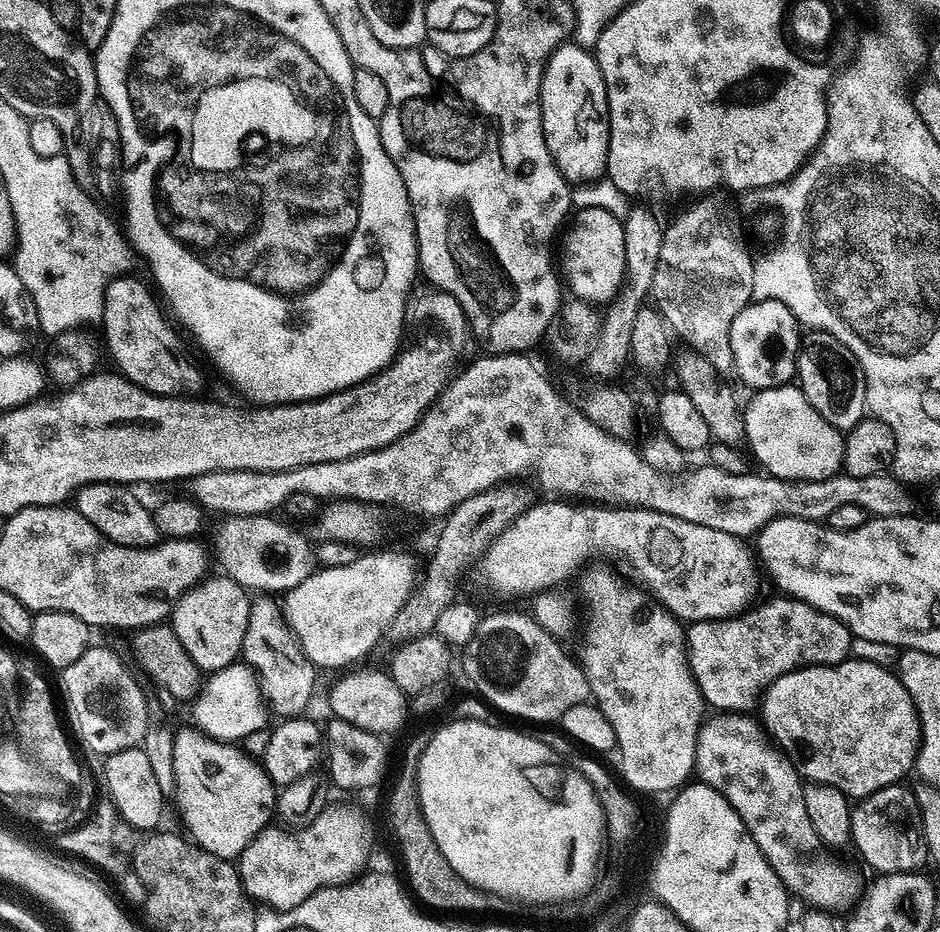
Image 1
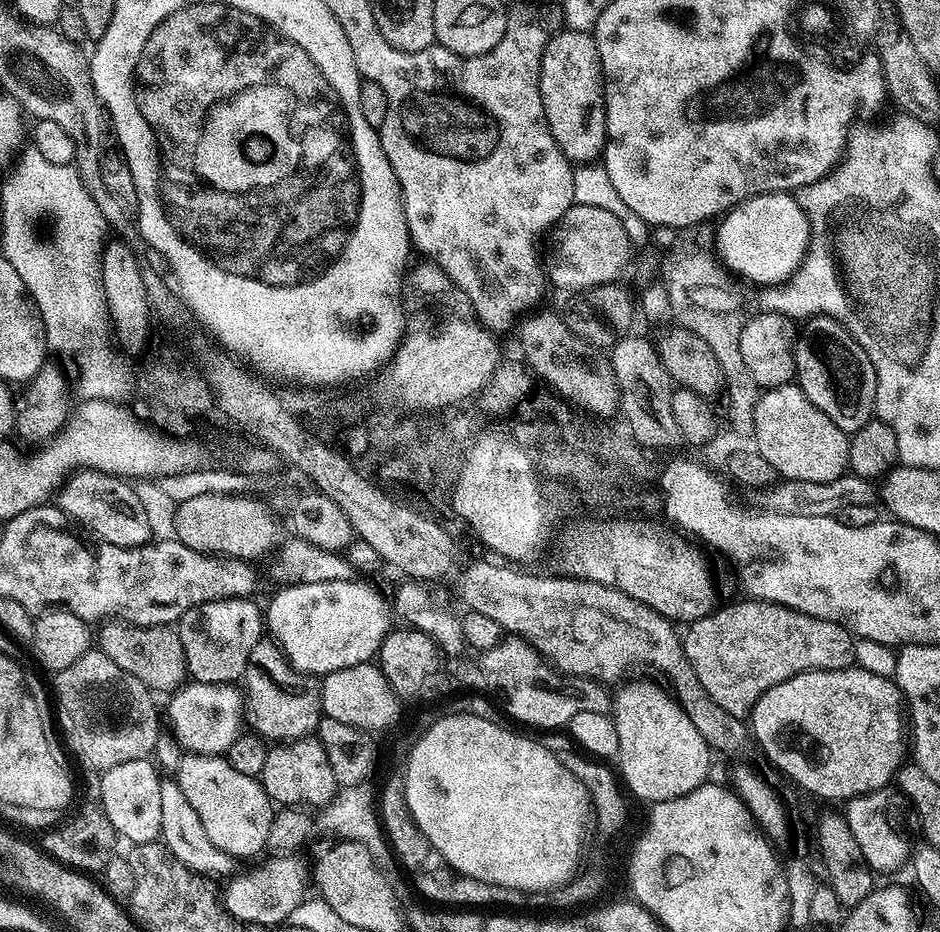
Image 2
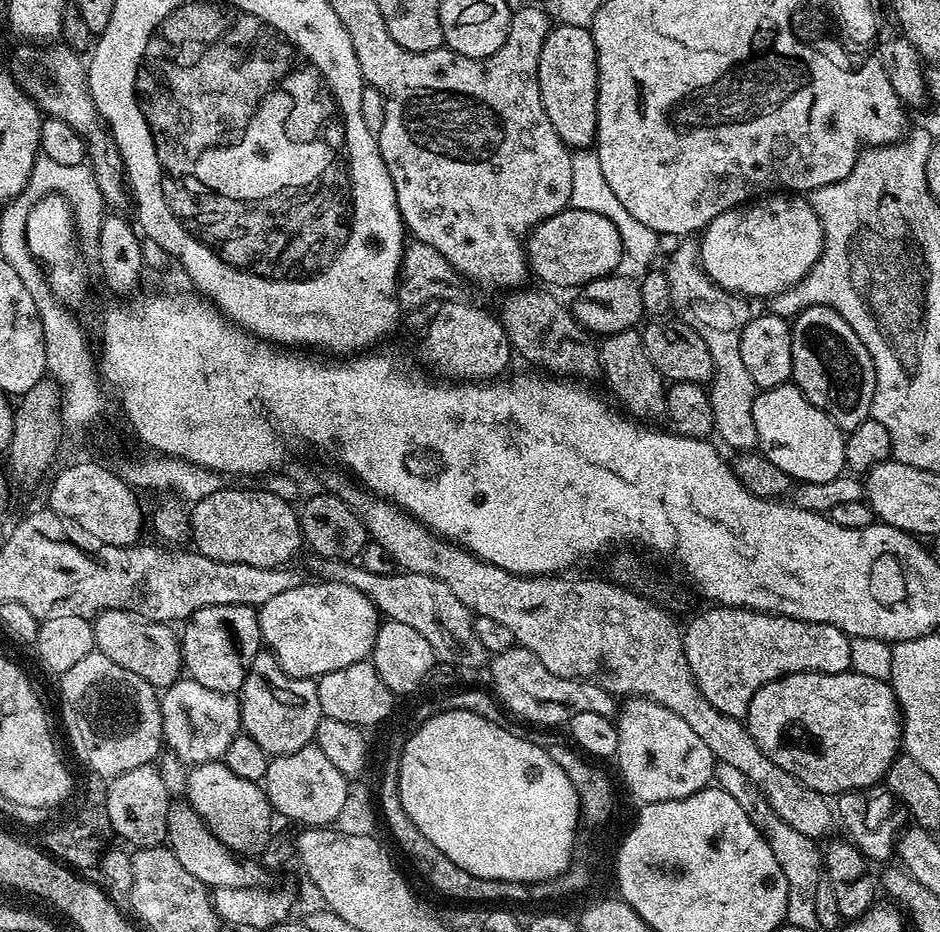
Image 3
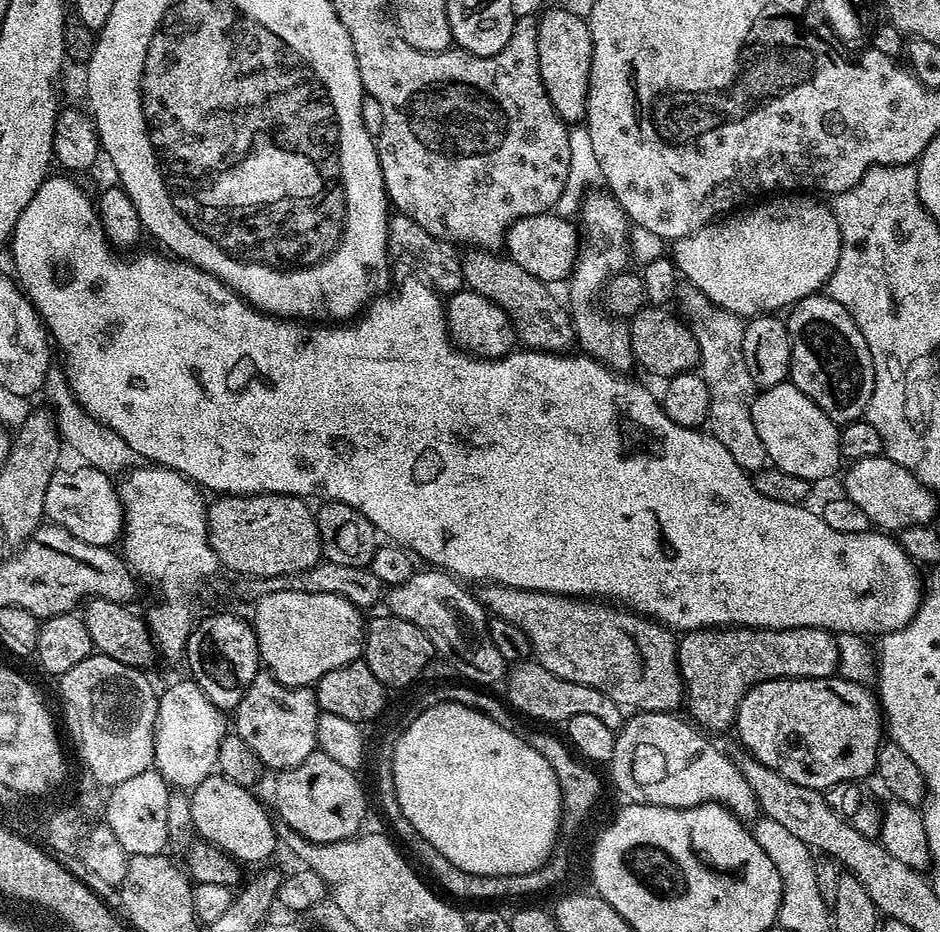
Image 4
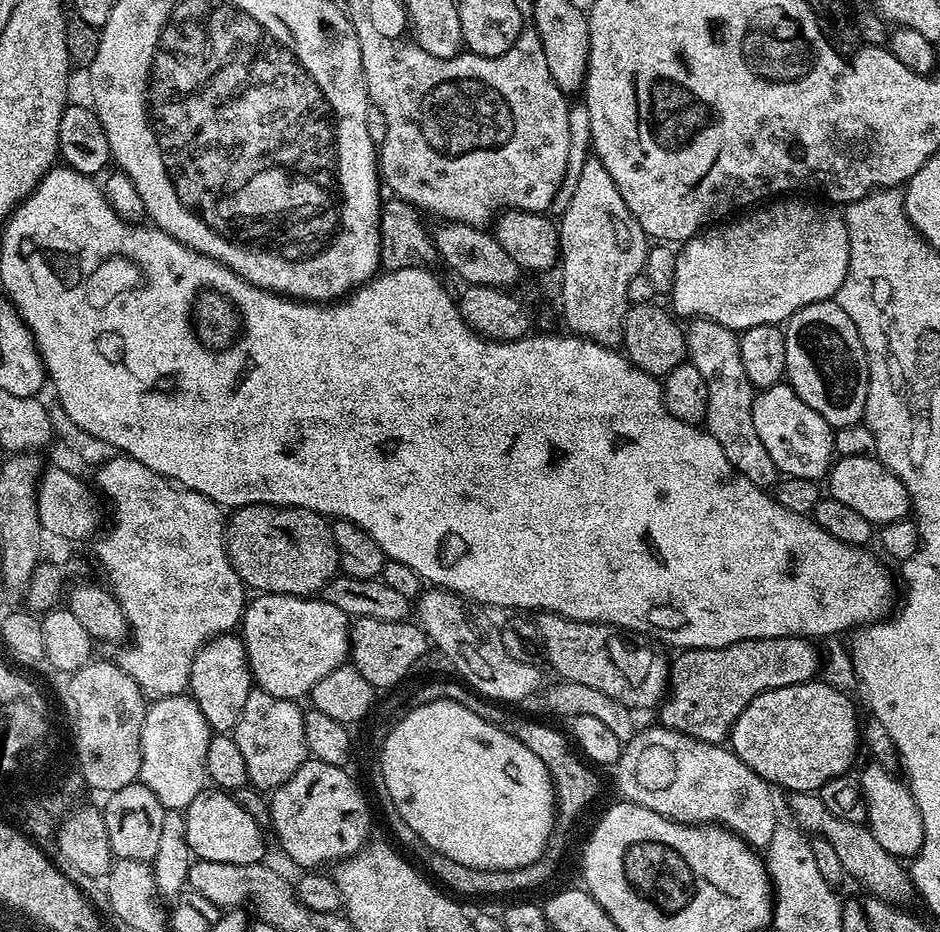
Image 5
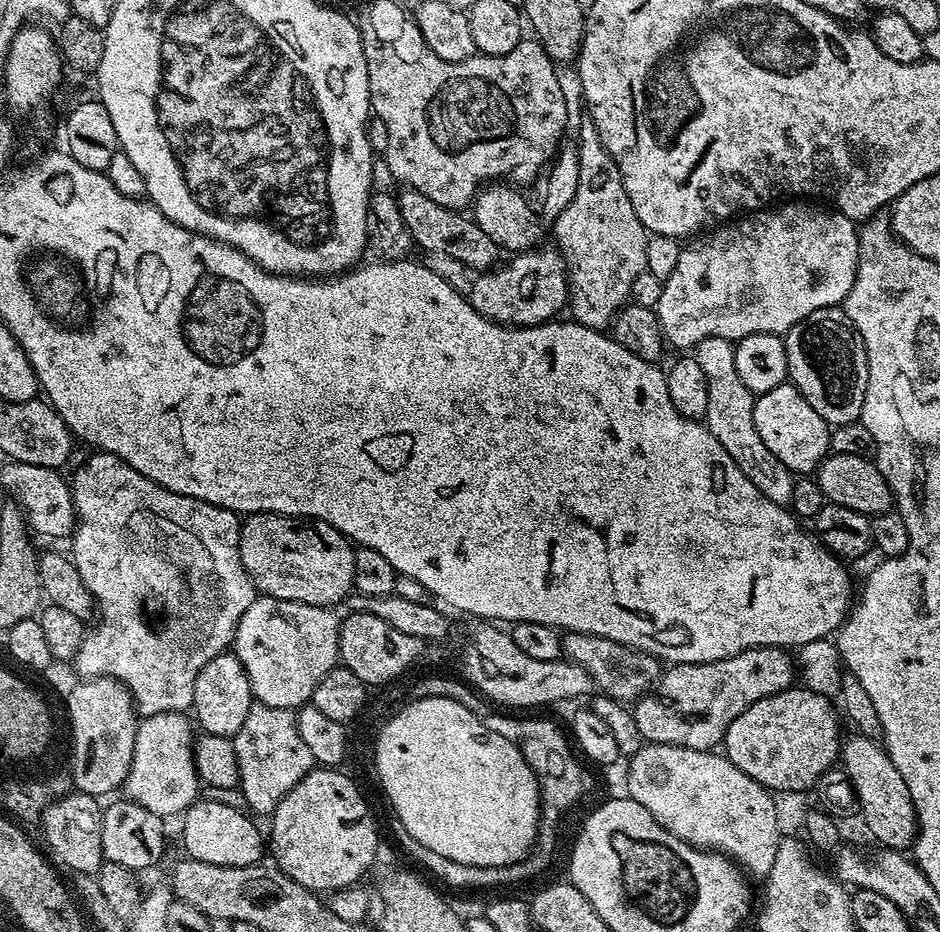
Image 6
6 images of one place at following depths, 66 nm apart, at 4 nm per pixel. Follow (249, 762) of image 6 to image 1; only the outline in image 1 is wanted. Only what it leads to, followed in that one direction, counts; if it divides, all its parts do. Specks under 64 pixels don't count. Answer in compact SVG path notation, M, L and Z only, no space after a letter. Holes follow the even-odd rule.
M260 594L252 600L250 606L250 622L246 630L246 638L242 638L240 656L247 664L260 684L260 695L265 705L276 715L276 718L296 718L308 708L312 695L316 692L316 665L306 659L295 636L284 621L282 608L276 604L271 595Z

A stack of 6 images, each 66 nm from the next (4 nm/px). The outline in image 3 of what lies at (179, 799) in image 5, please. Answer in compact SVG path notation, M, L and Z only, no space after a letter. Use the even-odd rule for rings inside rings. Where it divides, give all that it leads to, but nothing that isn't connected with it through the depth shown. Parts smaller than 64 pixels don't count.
M181 678L163 689L160 696L164 744L185 765L195 766L219 761L226 754L226 746L241 731L240 705L235 695L206 690L191 678Z

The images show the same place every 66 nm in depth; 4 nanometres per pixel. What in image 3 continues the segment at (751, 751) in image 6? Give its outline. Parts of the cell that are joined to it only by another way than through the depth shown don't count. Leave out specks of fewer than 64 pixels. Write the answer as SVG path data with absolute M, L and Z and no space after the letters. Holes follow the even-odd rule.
M853 670L838 674L795 672L762 686L754 694L746 717L748 733L770 762L829 798L859 788L874 788L885 779L902 748L902 713L892 687L887 680L866 677Z

